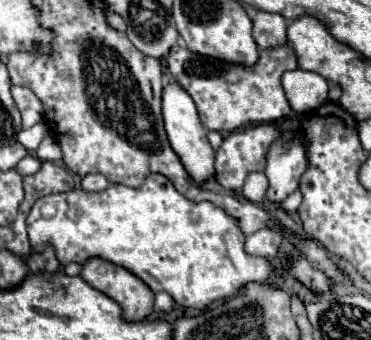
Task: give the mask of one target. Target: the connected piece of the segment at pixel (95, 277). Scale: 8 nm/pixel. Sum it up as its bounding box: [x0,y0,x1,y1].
[82,258,154,322]

